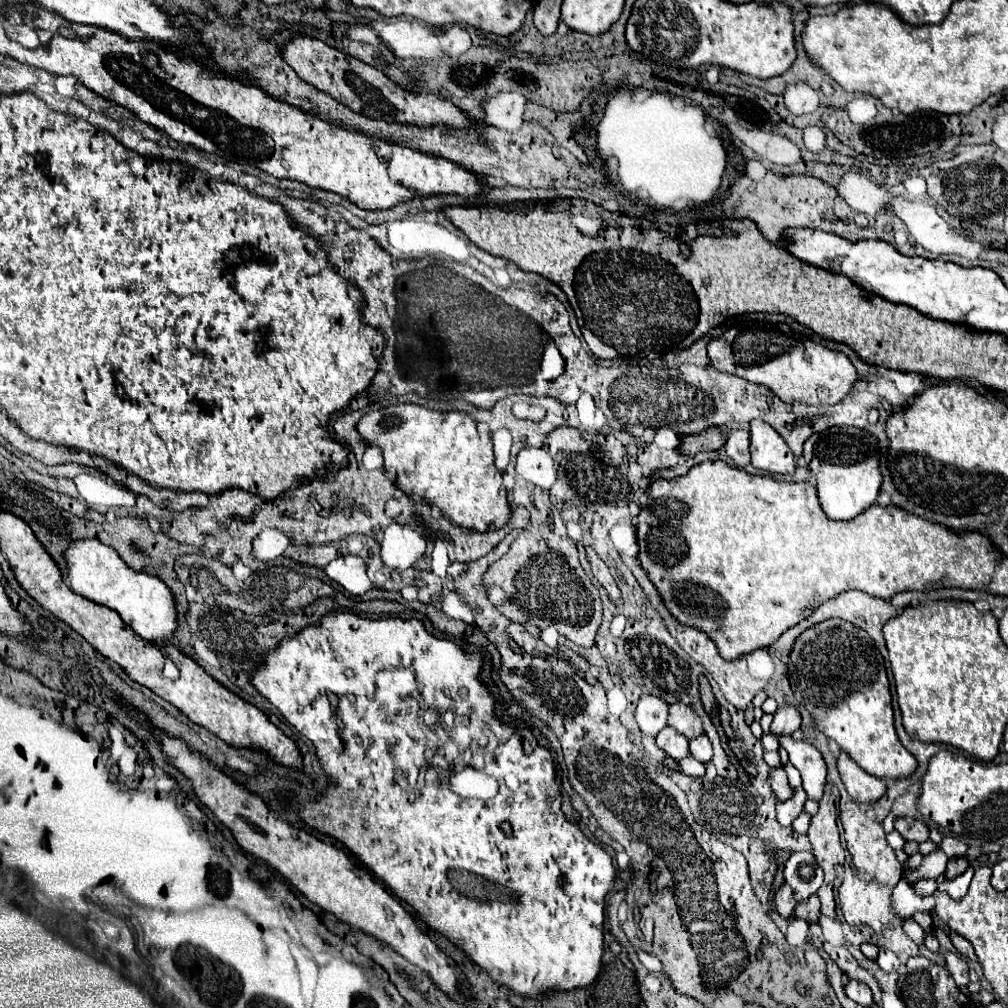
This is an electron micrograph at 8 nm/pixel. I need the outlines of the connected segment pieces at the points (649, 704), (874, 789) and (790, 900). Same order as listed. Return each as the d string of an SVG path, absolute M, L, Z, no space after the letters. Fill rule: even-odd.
M642 695L636 705L636 723L644 735L658 735L658 731L666 725L668 715L668 703L654 697L654 695Z
M840 753L838 757L838 771L842 777L842 783L856 803L872 803L878 801L886 791L886 781L868 775L864 769L860 769L846 753Z
M784 883L776 895L774 895L774 905L776 905L776 911L782 915L782 917L792 917L794 913L794 907L796 907L796 901L794 901L794 895L792 895L792 889Z

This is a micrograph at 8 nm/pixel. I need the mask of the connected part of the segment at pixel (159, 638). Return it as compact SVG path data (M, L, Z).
M96 539L76 541L66 549L64 555L68 559L68 585L72 587L72 591L94 603L114 609L122 617L122 621L146 641L164 643L174 639L174 633L178 629L176 599L162 579L144 571L130 569L112 547L102 545Z

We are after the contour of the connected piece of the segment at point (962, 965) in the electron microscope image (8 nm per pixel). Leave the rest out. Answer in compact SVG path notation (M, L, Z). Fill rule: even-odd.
M938 951L944 961L946 961L946 967L950 971L950 975L954 977L954 983L958 987L964 987L968 983L968 965L966 965L966 959L960 957L960 955L954 955L950 951Z

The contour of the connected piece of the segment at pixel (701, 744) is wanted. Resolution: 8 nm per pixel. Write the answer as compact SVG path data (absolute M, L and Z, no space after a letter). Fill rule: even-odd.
M700 735L690 741L690 755L700 763L708 763L712 759L712 745L706 735Z

